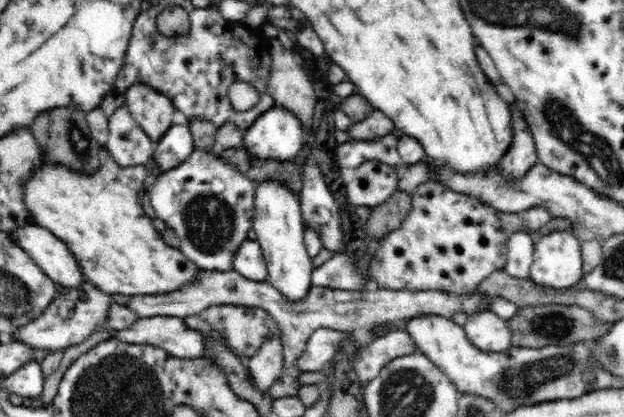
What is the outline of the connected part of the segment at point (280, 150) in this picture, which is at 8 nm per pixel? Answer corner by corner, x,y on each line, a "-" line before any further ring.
284,108
265,111
244,136
244,149
260,160
294,160
306,142
301,121

